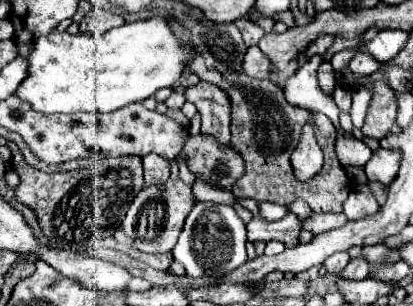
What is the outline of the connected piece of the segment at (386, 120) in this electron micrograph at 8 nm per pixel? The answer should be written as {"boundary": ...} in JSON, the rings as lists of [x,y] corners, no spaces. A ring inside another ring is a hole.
{"boundary":[[[375,82],[373,86],[369,86],[373,90],[373,100],[369,104],[367,110],[367,118],[365,118],[365,126],[361,128],[361,132],[369,138],[381,140],[383,136],[387,136],[391,132],[391,128],[395,126],[395,116],[397,116],[397,104],[395,104],[395,96],[393,90],[383,84],[383,82]]]}

